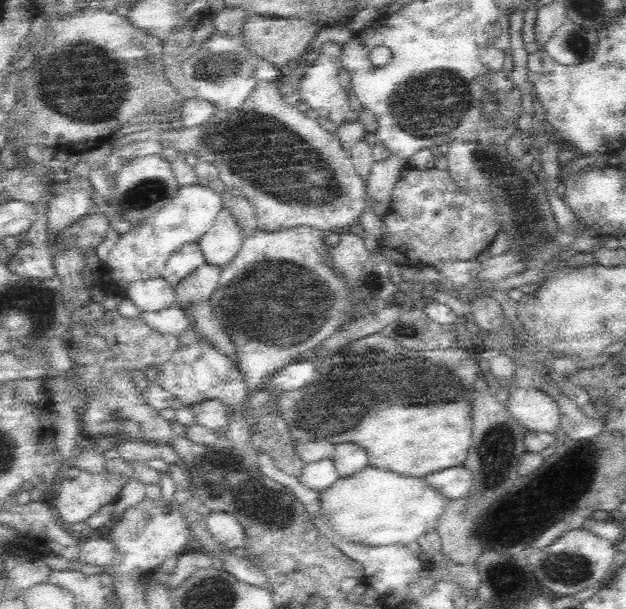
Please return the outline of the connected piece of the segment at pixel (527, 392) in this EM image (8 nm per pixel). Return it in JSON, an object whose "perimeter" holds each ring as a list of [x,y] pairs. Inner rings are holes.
{"perimeter":[[[518,388],[510,390],[510,398],[506,402],[510,416],[526,430],[526,432],[560,432],[560,406],[554,398],[540,392],[538,388]]]}

